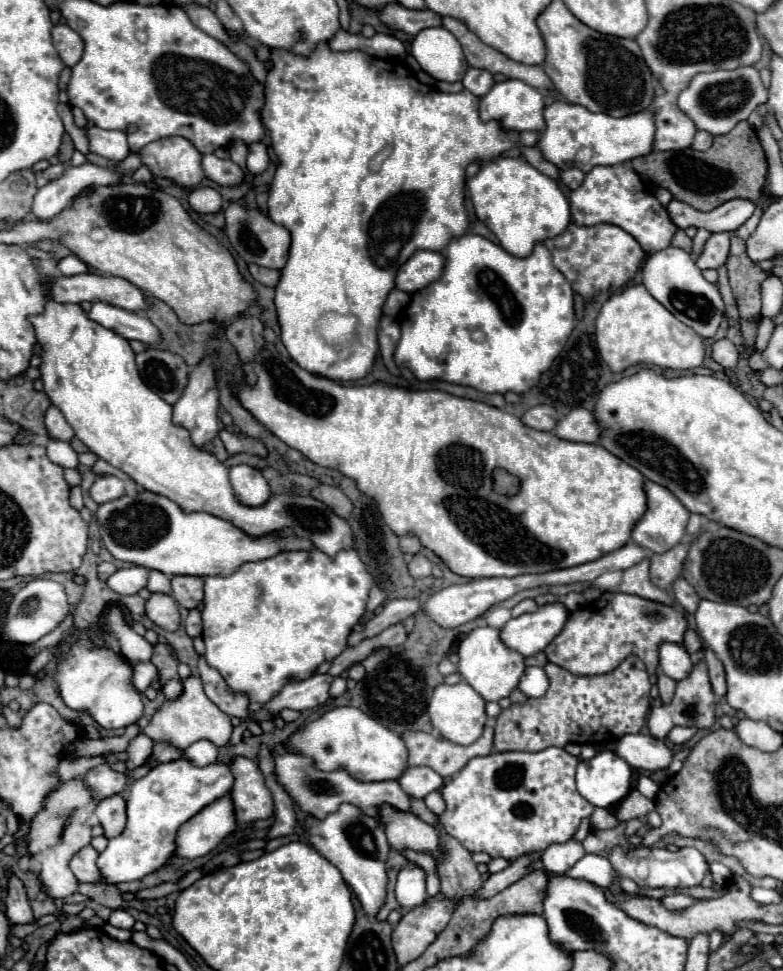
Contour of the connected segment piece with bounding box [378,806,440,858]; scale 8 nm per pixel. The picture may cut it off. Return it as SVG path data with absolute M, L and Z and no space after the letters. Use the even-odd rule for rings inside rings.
M382 806L378 812L380 822L384 824L388 844L396 850L428 850L434 858L440 856L440 838L434 826L422 822L418 816L410 812L394 810L392 806Z

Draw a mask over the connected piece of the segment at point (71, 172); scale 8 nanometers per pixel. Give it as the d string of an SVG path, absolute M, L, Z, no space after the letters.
M84 162L82 166L66 166L60 178L42 186L32 204L32 212L38 220L50 220L60 214L70 202L90 186L108 186L118 184L122 176L108 168L100 168L96 164Z

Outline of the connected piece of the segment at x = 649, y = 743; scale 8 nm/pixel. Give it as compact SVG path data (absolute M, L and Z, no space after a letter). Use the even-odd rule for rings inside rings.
M624 734L616 740L614 752L624 758L632 768L644 770L668 768L674 758L668 746L650 734Z

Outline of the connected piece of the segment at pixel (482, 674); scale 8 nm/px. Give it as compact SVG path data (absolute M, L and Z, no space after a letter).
M480 626L474 628L458 646L458 672L462 678L484 698L484 700L494 700L498 702L504 696L510 696L510 692L518 686L518 680L526 668L524 656L518 654L516 650L510 650L498 634L498 628L492 626Z

